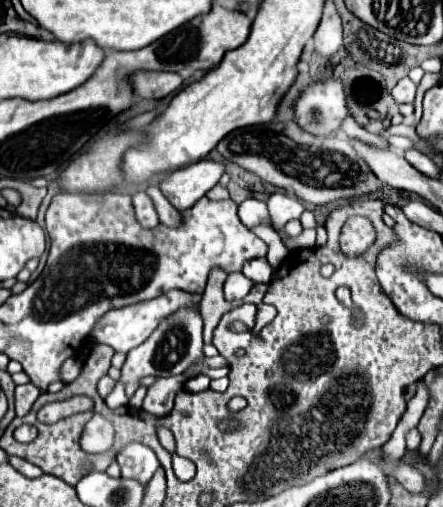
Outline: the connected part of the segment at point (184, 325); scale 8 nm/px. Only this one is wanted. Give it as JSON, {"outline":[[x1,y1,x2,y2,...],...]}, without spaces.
{"outline":[[180,308,180,312,174,312,172,316,164,318,156,332,152,336,132,348,126,356,126,362,122,366,122,380,126,382,126,396,130,398,138,389,138,380,144,376,174,376,182,374,184,370,196,366,200,360,204,360,202,352,202,316,198,308]]}

